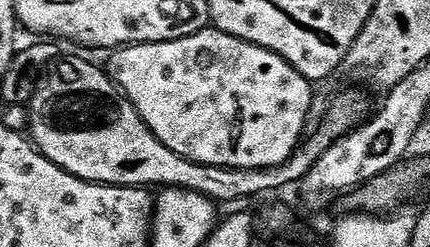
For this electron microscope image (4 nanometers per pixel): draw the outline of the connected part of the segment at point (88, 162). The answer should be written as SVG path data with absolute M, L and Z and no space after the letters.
M83 63L76 71L63 71L60 75L51 76L44 84L42 82L31 96L29 110L31 112L28 113L27 119L31 122L30 142L49 162L57 164L70 175L87 180L88 183L144 189L180 187L186 191L201 193L212 199L216 205L223 205L223 203L235 203L238 199L251 199L254 195L263 195L266 191L287 187L290 183L298 184L315 164L309 161L309 149L304 149L302 146L281 165L261 169L214 167L182 159L177 153L173 153L173 149L157 141L149 125L145 125L135 106L129 102L122 90L115 86L115 82L111 80L106 70L102 66L94 67L91 63Z

